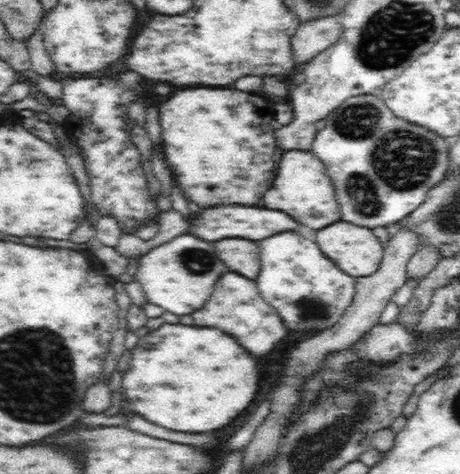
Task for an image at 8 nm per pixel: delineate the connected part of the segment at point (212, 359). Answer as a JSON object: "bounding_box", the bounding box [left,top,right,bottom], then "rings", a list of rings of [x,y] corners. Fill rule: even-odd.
{"bounding_box":[121,323,258,431],"rings":[[[167,323],[139,338],[131,351],[133,357],[121,379],[131,409],[169,431],[219,429],[247,409],[258,391],[257,361],[239,351],[235,339],[219,329]]]}

